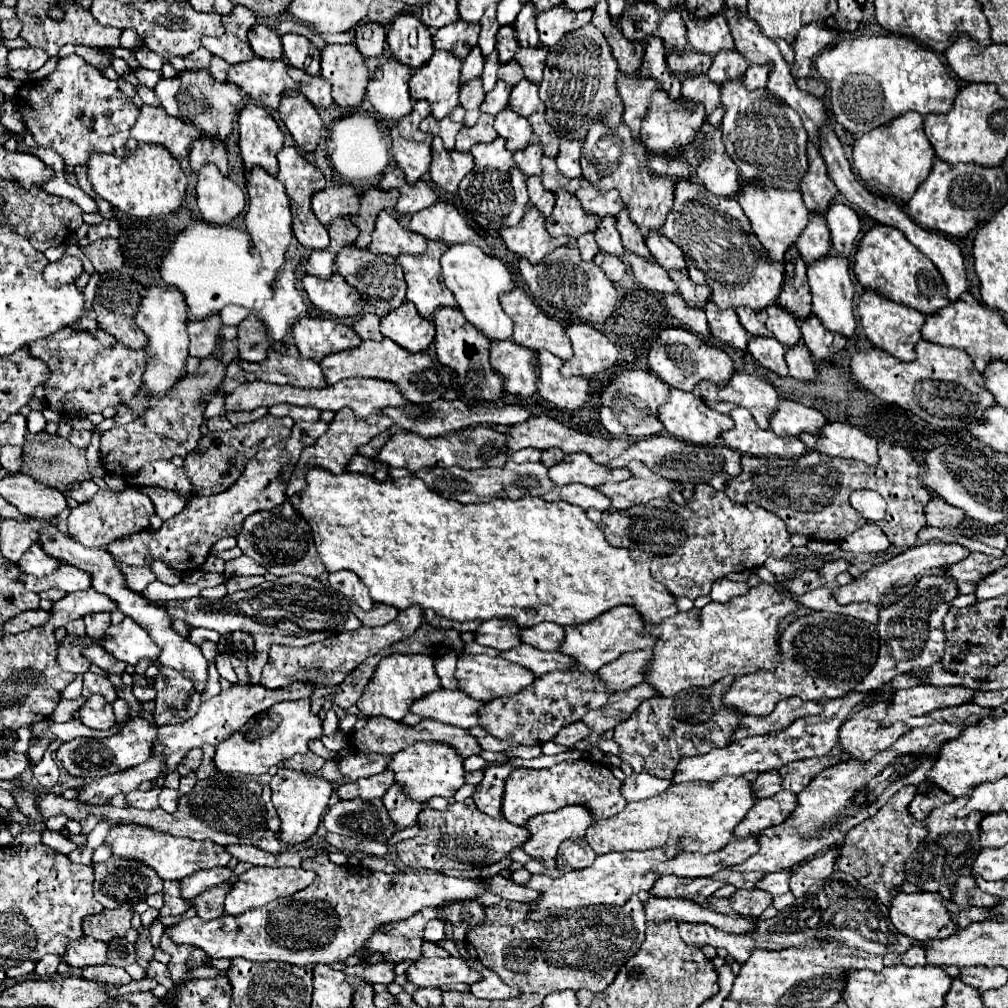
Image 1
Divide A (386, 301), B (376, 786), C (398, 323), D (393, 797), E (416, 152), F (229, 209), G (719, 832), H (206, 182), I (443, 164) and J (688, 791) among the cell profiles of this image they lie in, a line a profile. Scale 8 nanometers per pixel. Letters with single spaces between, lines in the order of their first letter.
A
B
C
D
E
F H
G J
I

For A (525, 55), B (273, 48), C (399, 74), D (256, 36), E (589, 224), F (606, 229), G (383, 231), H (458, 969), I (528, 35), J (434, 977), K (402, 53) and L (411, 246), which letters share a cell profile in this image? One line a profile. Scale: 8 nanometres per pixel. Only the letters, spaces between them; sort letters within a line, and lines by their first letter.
A
B D
C
E
F
G L
H J
I
K

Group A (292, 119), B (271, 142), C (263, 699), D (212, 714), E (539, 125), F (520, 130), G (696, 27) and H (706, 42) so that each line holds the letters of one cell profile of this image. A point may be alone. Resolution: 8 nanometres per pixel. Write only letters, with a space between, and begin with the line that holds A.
A
B
C D
E
F
G H

